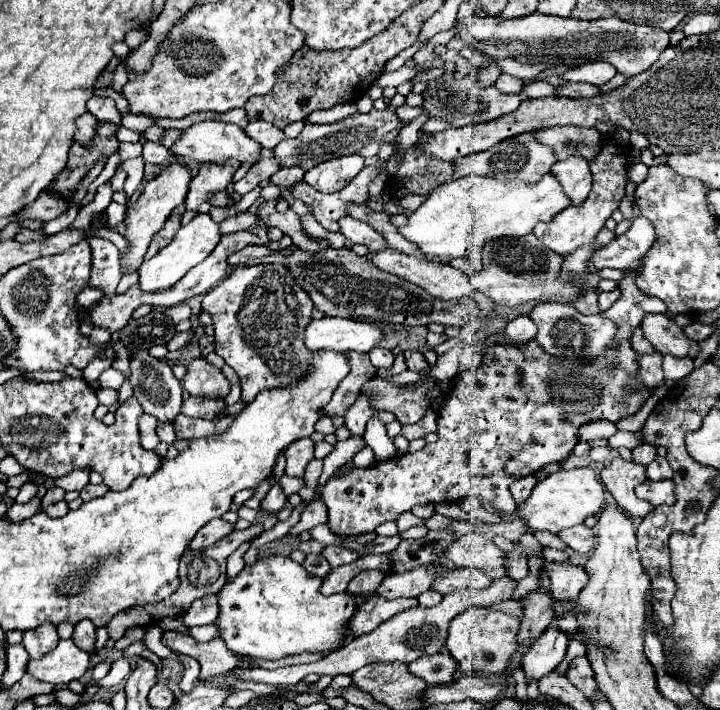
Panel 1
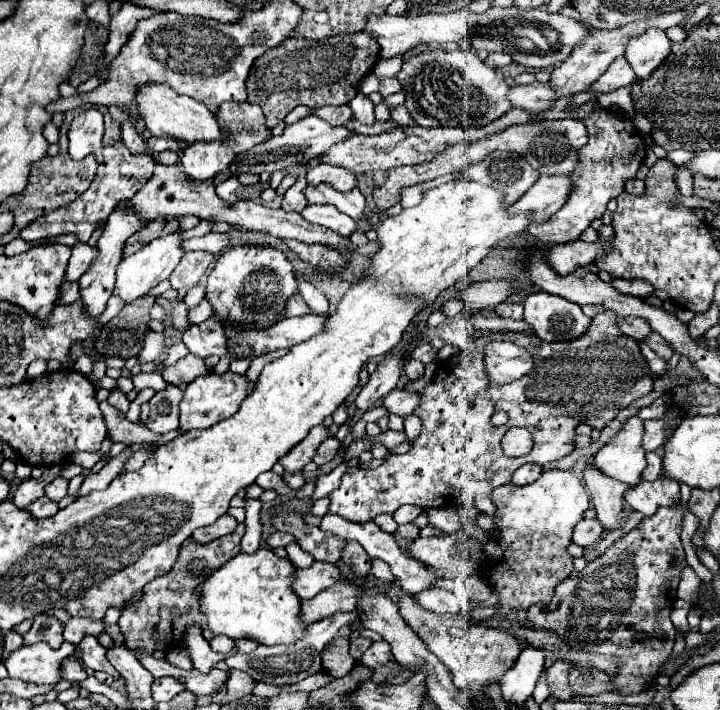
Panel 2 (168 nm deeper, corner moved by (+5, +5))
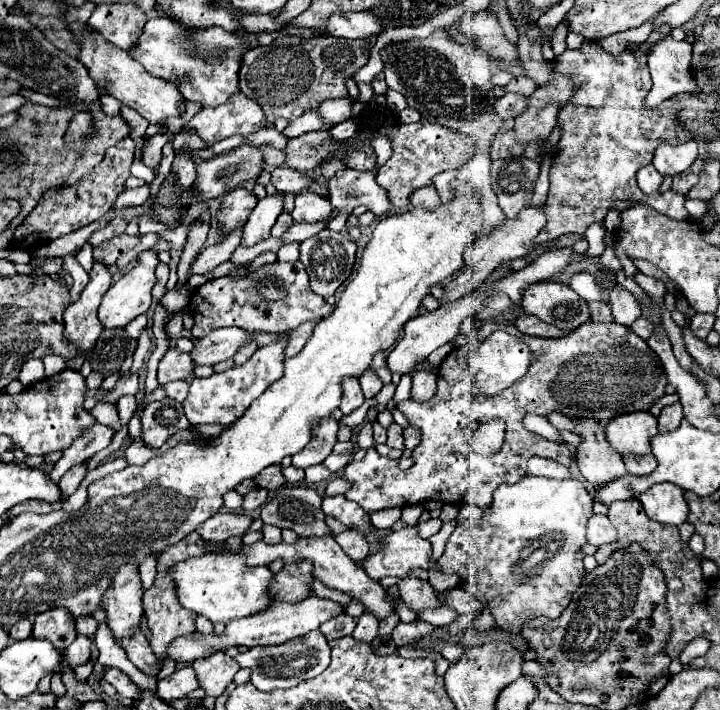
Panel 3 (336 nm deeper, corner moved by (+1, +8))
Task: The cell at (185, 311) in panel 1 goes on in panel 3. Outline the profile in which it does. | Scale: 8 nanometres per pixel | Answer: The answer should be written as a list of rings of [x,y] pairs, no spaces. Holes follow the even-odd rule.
[[[144,313],[144,315],[138,315],[136,319],[132,319],[132,323],[126,327],[126,331],[128,331],[128,335],[130,335],[132,339],[138,339],[138,337],[140,337],[140,331],[142,331],[146,325],[148,325],[148,317],[146,317],[146,313]]]

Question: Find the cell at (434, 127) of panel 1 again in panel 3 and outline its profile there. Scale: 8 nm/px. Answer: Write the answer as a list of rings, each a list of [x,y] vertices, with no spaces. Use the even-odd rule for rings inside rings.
[[[351,119],[335,125],[329,133],[334,141],[344,141],[351,138]]]

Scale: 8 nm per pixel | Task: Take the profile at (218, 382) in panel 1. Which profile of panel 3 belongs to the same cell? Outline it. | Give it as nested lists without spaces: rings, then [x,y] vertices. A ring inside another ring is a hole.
[[[170,347],[158,365],[158,383],[170,383],[176,379],[188,379],[194,375],[196,363],[192,363],[190,353],[180,353],[176,347]]]

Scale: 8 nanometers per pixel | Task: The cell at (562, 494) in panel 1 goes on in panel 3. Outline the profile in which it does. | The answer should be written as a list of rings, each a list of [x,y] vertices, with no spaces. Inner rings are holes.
[[[526,475],[524,479],[520,479],[520,481],[514,483],[514,485],[506,485],[506,483],[504,483],[504,485],[496,487],[496,491],[494,491],[494,501],[492,501],[490,509],[484,511],[484,515],[482,515],[480,521],[464,521],[464,523],[460,523],[460,525],[454,529],[454,533],[450,535],[450,539],[448,539],[448,543],[446,543],[446,551],[444,551],[444,555],[438,559],[438,563],[440,563],[440,567],[442,567],[442,571],[444,571],[446,575],[460,573],[460,575],[462,575],[462,585],[464,585],[464,589],[466,589],[470,595],[488,601],[490,613],[492,613],[492,617],[494,617],[494,621],[496,621],[496,625],[498,625],[500,629],[506,629],[506,631],[510,631],[510,633],[520,633],[520,627],[522,627],[528,619],[534,619],[534,617],[540,617],[540,615],[550,617],[550,619],[556,619],[556,617],[560,617],[560,613],[568,607],[568,603],[570,603],[570,599],[572,599],[572,593],[574,593],[574,589],[580,585],[580,579],[582,579],[582,575],[584,575],[584,565],[582,565],[584,555],[582,555],[580,547],[586,543],[586,537],[584,537],[584,535],[586,535],[586,523],[588,523],[588,519],[592,517],[592,505],[594,505],[594,501],[592,501],[590,493],[586,491],[584,483],[578,481],[578,479],[548,479],[548,477],[532,477],[532,475]]]

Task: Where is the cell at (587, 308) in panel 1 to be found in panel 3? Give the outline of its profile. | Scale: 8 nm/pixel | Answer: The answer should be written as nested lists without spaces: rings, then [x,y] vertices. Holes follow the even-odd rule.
[[[590,301],[590,313],[592,313],[592,321],[602,321],[602,323],[612,323],[612,311],[608,307],[608,303],[604,301]]]

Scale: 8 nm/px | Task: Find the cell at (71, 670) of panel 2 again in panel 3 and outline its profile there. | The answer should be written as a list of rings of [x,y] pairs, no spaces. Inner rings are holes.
[[[78,635],[78,639],[64,649],[66,657],[62,661],[64,667],[68,669],[74,669],[78,665],[84,665],[90,661],[90,639],[86,635]]]

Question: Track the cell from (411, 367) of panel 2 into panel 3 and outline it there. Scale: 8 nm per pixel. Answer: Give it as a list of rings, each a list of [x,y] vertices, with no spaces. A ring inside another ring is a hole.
[[[428,371],[412,373],[412,399],[426,401],[436,393],[436,375]]]

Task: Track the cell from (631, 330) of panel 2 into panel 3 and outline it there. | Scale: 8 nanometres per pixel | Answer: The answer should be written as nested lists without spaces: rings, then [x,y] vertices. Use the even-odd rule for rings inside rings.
[[[614,283],[608,285],[608,297],[610,297],[610,307],[616,323],[630,327],[636,321],[636,317],[640,317],[640,307],[630,291],[624,291]]]

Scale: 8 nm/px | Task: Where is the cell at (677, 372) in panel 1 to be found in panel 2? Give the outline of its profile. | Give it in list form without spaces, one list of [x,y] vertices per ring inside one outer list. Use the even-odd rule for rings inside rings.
[[[650,332],[644,340],[642,340],[644,344],[648,344],[656,354],[660,354],[664,360],[670,360],[670,356],[672,356],[672,350],[670,350],[670,346],[664,342],[664,338],[660,338],[660,334],[656,334],[656,332]]]

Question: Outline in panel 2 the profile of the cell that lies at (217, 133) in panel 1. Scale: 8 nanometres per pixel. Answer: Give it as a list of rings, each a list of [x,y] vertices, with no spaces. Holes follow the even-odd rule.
[[[142,84],[136,92],[136,106],[140,112],[140,118],[146,122],[146,128],[152,132],[152,136],[174,136],[184,138],[188,144],[198,140],[218,140],[222,136],[222,130],[212,116],[212,112],[196,102],[194,98],[176,94],[166,84]]]

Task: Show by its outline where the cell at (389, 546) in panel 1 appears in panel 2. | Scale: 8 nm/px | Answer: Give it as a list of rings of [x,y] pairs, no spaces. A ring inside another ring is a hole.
[[[402,524],[402,526],[398,526],[396,536],[404,538],[404,540],[414,540],[414,538],[418,538],[418,532],[420,532],[420,528],[416,524]]]

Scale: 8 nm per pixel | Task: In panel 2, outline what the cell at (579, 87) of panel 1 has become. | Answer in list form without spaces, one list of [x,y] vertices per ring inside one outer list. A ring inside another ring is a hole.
[[[532,82],[526,86],[512,86],[508,92],[508,100],[512,102],[512,106],[524,112],[538,114],[554,104],[554,94],[552,90],[548,90],[548,84]]]

